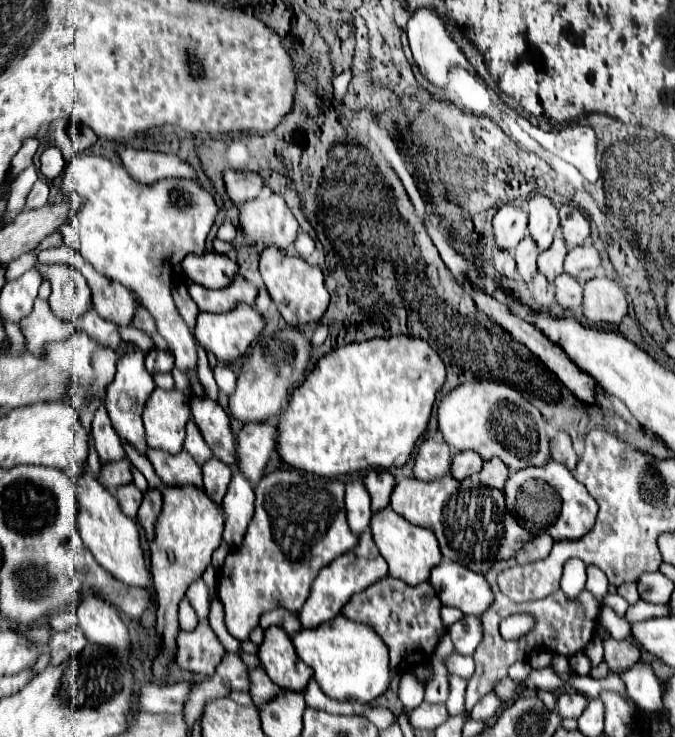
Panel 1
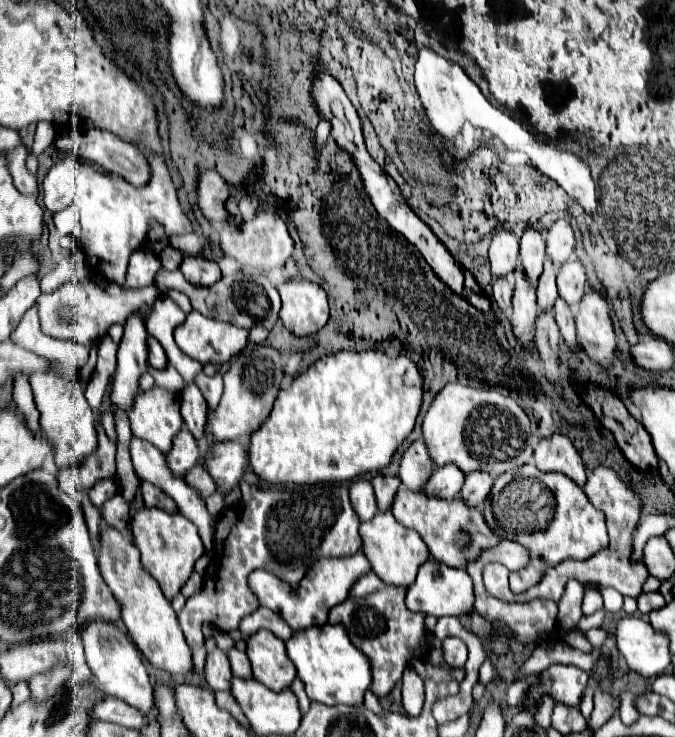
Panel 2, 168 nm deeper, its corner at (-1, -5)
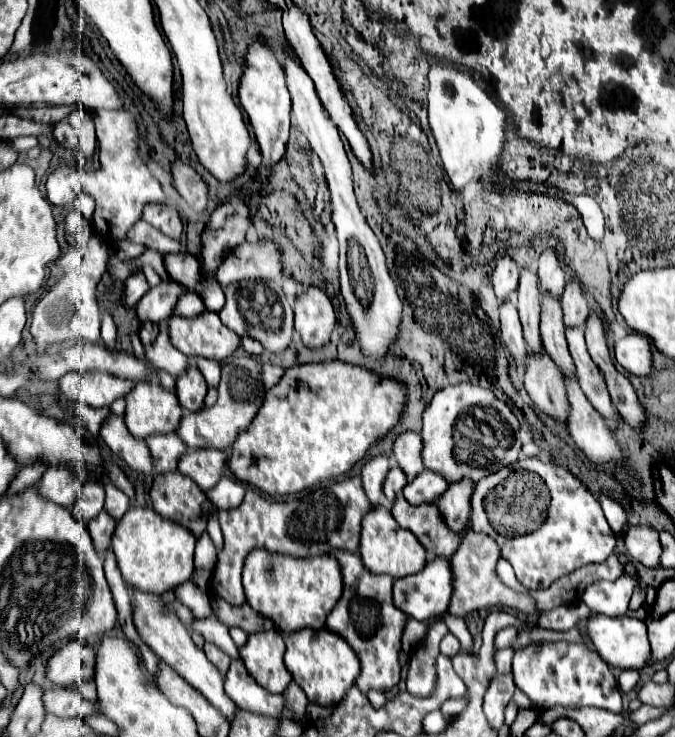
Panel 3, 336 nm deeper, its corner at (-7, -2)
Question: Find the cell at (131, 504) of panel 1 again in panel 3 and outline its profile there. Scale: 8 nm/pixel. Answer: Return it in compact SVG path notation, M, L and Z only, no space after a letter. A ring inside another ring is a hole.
M105 509L93 521L89 521L89 533L91 533L95 549L99 551L101 557L103 557L107 545L111 543L111 537L115 533L115 525L117 525L117 519L113 515L109 515Z

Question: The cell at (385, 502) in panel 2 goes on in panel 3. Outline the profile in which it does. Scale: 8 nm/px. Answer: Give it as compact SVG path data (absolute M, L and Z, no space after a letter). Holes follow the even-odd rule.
M393 467L389 469L387 473L387 479L385 479L385 485L383 485L383 493L389 501L395 501L395 497L403 491L403 485L407 483L405 479L405 473L399 469L399 467Z

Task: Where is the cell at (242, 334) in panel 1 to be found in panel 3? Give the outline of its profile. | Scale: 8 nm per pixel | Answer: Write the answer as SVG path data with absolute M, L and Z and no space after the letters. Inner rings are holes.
M203 311L199 317L171 317L169 319L171 343L183 351L187 357L207 357L225 359L235 353L241 345L241 337L227 329L219 315L213 311Z

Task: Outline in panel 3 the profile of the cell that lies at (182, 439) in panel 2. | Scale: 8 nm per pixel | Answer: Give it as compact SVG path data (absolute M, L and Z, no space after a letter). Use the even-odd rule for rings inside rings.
M165 433L165 435L151 435L145 439L151 455L153 455L153 463L155 463L155 471L157 473L167 473L167 471L175 471L179 457L183 453L187 453L187 445L183 445L183 441L179 441L177 433Z

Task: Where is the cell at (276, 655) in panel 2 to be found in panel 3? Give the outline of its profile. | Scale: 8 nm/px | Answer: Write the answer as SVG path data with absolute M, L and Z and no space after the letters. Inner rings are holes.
M279 631L251 633L245 647L239 649L241 659L253 679L269 693L283 693L291 683L291 673L283 665L285 641Z

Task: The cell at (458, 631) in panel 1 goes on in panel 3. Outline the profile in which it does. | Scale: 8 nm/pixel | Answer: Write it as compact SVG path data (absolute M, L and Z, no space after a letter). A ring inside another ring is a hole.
M447 633L441 641L441 653L445 657L455 657L457 653L461 651L461 645L459 645L459 639L453 635L453 633Z

